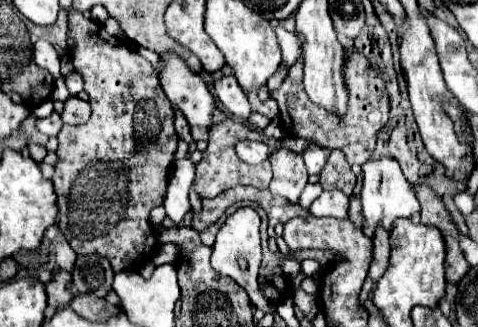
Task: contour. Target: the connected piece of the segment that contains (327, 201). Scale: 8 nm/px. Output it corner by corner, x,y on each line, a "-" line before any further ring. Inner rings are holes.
337,189
333,191
323,191
311,205
311,213
315,217
337,217
345,219
347,217
347,207
349,207
349,197

